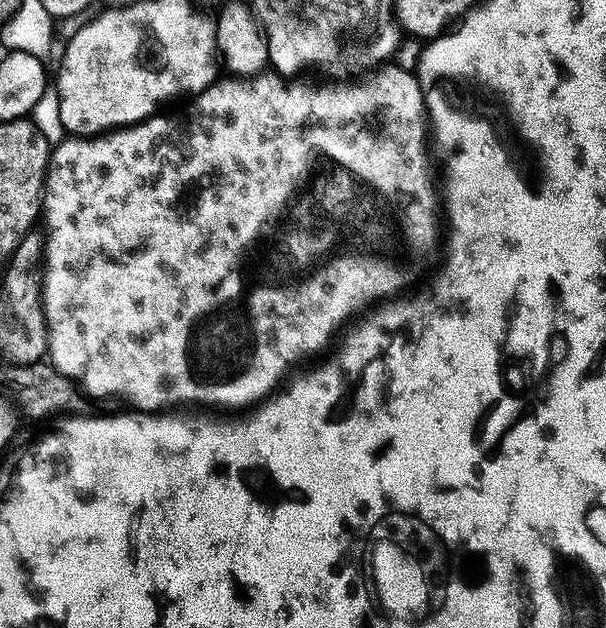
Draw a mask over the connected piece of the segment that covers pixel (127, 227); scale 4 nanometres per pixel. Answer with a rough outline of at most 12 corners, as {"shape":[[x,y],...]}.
{"shape":[[414,71],[47,161],[49,363],[270,397],[441,260]]}

